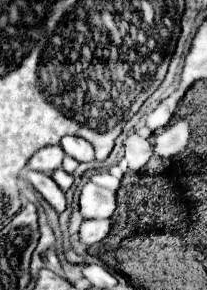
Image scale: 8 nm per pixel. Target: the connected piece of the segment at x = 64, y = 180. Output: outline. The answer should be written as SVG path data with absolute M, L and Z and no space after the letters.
M55 169L55 171L51 173L51 179L53 179L63 191L67 191L67 189L73 185L73 177L71 177L69 173L65 173L63 169Z

